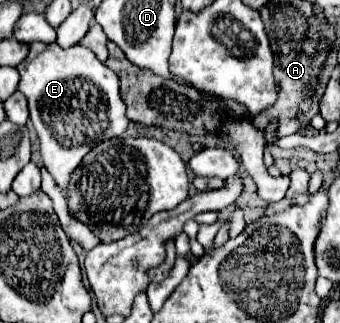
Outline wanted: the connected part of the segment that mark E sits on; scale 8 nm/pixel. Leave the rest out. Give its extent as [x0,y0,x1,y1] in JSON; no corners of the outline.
[17,43,129,199]

